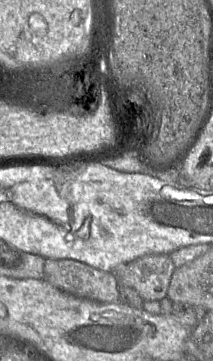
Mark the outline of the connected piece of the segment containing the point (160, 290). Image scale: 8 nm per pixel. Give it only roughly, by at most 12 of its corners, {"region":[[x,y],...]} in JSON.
{"region":[[168,254],[122,264],[114,274],[144,301],[167,296],[174,270]]}

